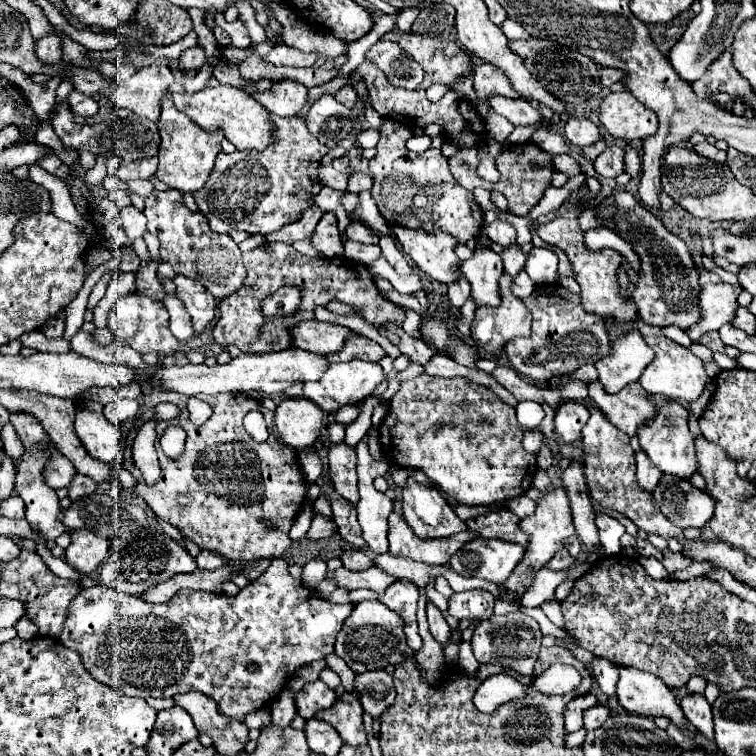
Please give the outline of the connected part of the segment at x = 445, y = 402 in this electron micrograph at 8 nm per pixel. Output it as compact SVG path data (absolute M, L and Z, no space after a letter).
M426 372L416 380L404 380L390 400L386 418L380 424L380 442L384 460L406 470L422 470L444 492L460 504L492 504L522 496L536 474L536 456L522 448L524 426L518 424L512 406L502 402L492 390L474 384L468 378L442 378Z

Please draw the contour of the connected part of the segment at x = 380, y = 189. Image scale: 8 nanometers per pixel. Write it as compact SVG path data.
M382 120L380 142L376 156L370 160L370 174L374 178L372 196L380 208L380 214L390 224L404 224L426 232L448 232L460 244L470 238L478 238L484 226L484 212L474 202L472 192L464 190L448 170L448 158L440 148L430 148L422 154L414 154L406 148L406 140L412 130L392 120Z

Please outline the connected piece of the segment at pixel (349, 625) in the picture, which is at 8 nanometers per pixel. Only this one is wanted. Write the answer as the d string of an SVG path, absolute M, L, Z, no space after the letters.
M378 600L358 602L352 614L344 620L340 634L336 636L334 654L338 654L354 674L364 674L364 670L384 670L388 664L400 664L414 656L412 648L406 646L402 618Z

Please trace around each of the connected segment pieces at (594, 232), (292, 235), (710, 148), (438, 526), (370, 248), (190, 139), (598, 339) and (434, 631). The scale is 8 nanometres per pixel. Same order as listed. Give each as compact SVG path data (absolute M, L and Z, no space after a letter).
M590 229L584 233L585 244L591 250L599 250L602 248L611 248L620 252L621 255L627 258L631 267L636 273L640 270L640 259L632 250L629 243L621 239L611 230L603 229Z
M316 204L308 206L308 210L304 210L302 218L298 218L296 222L290 222L288 226L282 226L280 230L276 230L272 234L264 234L264 238L266 238L266 242L286 242L286 244L310 238L314 226L318 224L318 218L322 218L322 216L324 216L324 210L320 210Z
M708 142L694 144L694 150L696 150L700 156L706 156L706 158L710 158L710 160L718 160L718 162L724 162L724 160L726 160L726 152L724 152L724 150L718 150L714 144L708 144Z
M412 476L402 492L402 516L418 538L446 538L466 528L436 488L422 486Z
M346 242L346 258L360 262L360 264L370 264L382 256L382 250L378 244L362 244L362 242Z
M174 82L172 88L168 88L168 94L164 96L164 102L162 102L162 114L158 120L158 132L160 132L158 160L160 160L160 164L158 164L158 170L154 176L164 182L166 186L176 188L182 194L186 194L186 192L200 190L204 186L204 182L208 180L208 174L214 168L216 154L222 150L220 142L224 136L220 132L214 132L214 134L204 132L186 114L176 110L176 106L170 100L170 94L174 94L174 92L182 92L180 82Z
M548 284L538 286L528 298L524 298L524 304L534 316L532 332L528 338L514 338L508 346L504 346L504 352L518 374L546 382L552 376L570 374L582 364L596 364L600 358L610 354L606 322L594 314L588 314L578 294L568 292L560 284Z
M428 602L428 624L430 624L430 634L434 636L434 640L438 640L442 646L446 646L450 642L452 628L448 626L442 612L432 602Z

